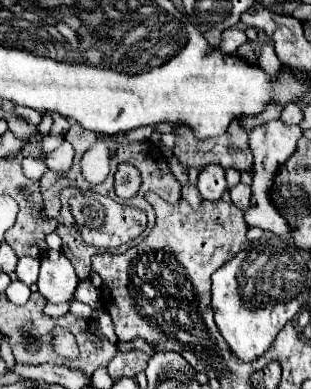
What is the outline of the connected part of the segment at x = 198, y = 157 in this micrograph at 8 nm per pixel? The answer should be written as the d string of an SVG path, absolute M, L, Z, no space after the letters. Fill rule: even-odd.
M231 122L229 130L225 134L221 134L219 138L207 138L203 142L199 142L195 138L195 134L191 134L191 130L187 130L187 126L181 126L175 130L175 156L179 158L179 162L187 168L197 168L201 170L203 166L209 166L209 164L219 164L223 166L225 170L227 168L235 168L239 172L247 172L251 170L253 166L253 158L251 158L251 148L249 148L249 142L247 142L247 132L241 128L239 122Z

